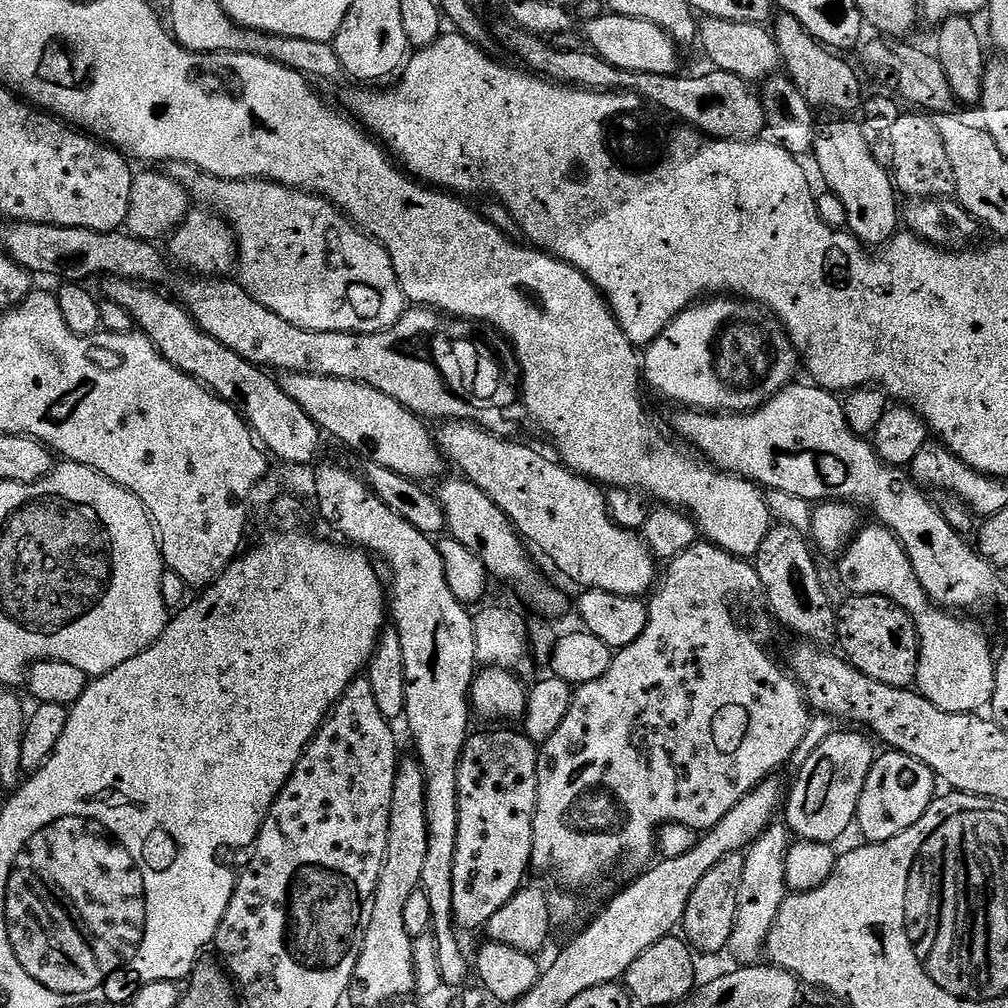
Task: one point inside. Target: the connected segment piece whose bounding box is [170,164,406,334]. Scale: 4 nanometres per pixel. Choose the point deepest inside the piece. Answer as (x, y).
(299, 255)

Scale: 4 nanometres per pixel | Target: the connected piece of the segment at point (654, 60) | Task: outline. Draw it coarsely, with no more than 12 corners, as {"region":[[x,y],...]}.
{"region":[[605,14],[586,24],[591,51],[615,68],[673,75],[672,35]]}

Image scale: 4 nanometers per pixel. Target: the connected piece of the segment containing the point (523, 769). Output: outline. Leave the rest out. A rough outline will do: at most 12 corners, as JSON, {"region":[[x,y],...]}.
{"region":[[469,735],[454,919],[483,929],[525,887],[538,746]]}

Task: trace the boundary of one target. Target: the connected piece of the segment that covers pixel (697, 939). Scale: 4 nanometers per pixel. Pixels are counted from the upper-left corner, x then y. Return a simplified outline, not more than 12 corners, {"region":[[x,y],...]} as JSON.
{"region":[[744,852],[726,854],[690,894],[682,932],[697,953],[734,934]]}

